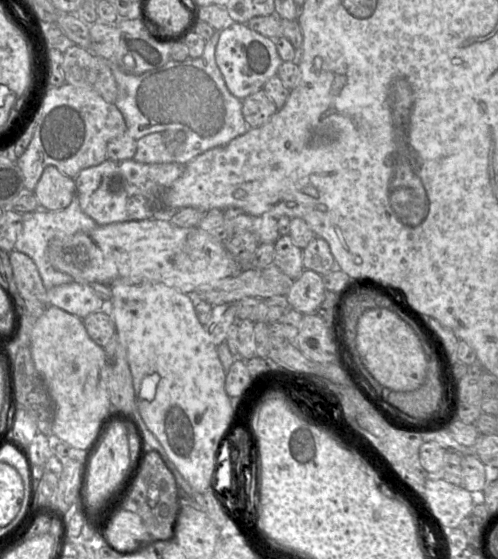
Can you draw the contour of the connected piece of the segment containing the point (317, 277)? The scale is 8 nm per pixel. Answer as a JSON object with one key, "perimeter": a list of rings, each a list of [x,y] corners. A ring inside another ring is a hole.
{"perimeter":[[[304,269],[293,281],[286,298],[293,309],[304,315],[316,312],[325,291],[322,276],[313,270]]]}

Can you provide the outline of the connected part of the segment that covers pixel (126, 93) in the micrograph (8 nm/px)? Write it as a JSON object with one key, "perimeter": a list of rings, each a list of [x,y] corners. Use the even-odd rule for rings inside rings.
{"perimeter":[[[215,30],[212,37],[206,40],[203,54],[200,57],[189,57],[184,61],[170,59],[162,67],[141,75],[124,73],[116,63],[114,55],[113,64],[110,65],[118,87],[114,104],[125,119],[126,132],[137,141],[137,150],[133,158],[135,161],[145,164],[175,162],[186,165],[202,153],[215,147],[224,146],[248,131],[249,127],[242,113],[242,100],[228,90],[215,60],[215,50],[220,33],[221,30]],[[168,130],[182,130],[186,133],[186,141],[175,156],[168,153],[163,141],[162,132]]]}

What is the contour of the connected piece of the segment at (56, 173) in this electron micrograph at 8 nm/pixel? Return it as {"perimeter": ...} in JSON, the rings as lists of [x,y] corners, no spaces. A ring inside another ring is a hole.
{"perimeter":[[[48,166],[43,171],[33,193],[41,209],[47,211],[63,210],[75,198],[75,179],[66,176],[54,166]]]}

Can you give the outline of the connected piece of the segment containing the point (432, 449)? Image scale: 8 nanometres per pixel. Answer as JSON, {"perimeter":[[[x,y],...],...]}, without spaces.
{"perimeter":[[[424,442],[419,449],[419,459],[430,476],[441,477],[456,486],[462,486],[462,457],[454,452],[445,452],[435,442]]]}

